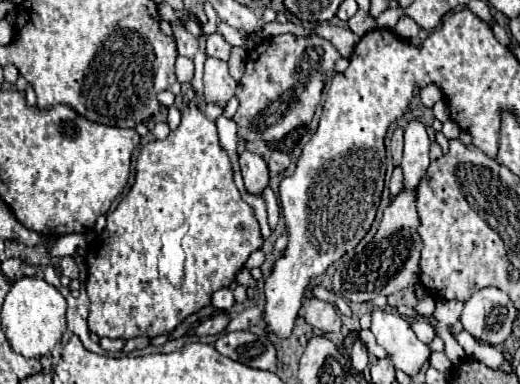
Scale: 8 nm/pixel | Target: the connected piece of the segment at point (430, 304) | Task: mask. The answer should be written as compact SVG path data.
M423 297L423 299L419 299L419 303L417 303L417 307L415 307L415 311L417 311L419 315L423 315L423 317L431 317L433 309L435 309L433 297Z

